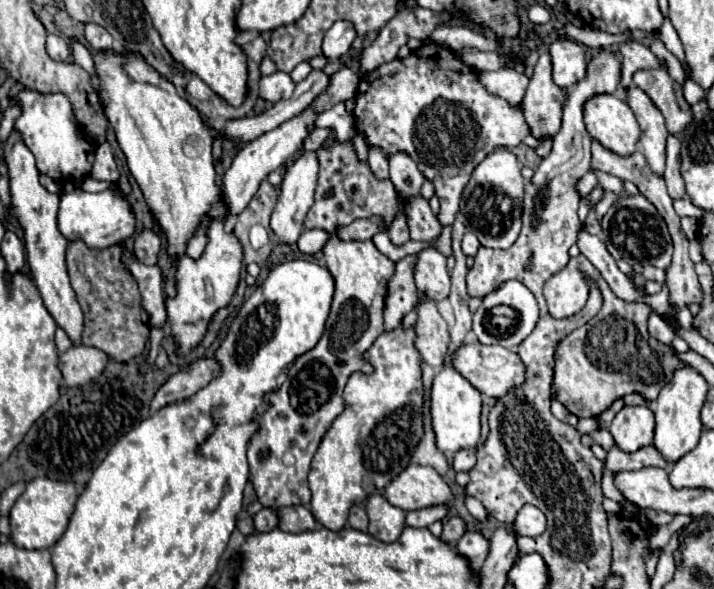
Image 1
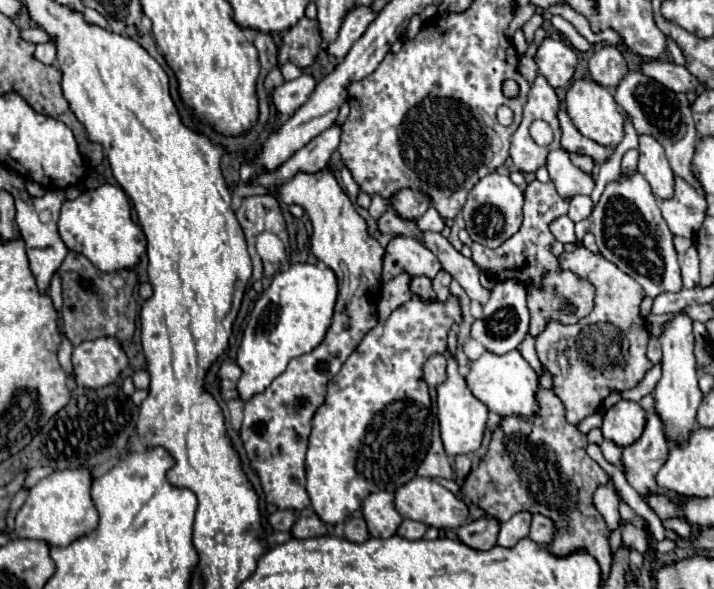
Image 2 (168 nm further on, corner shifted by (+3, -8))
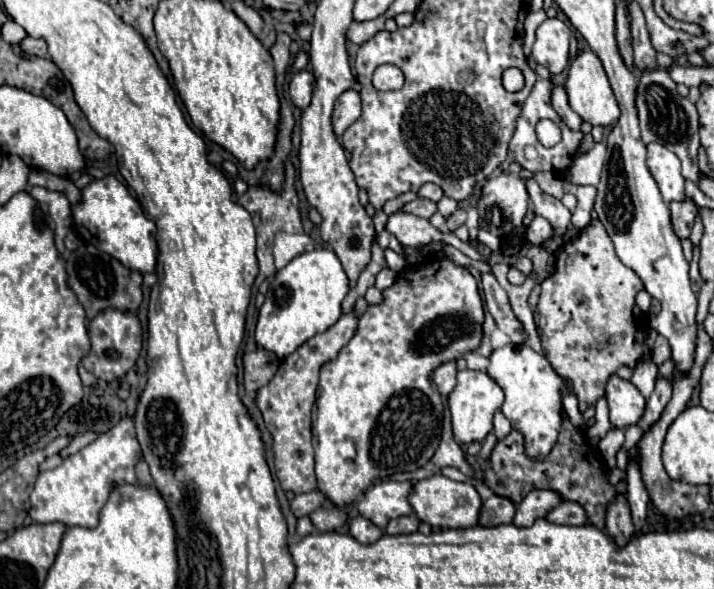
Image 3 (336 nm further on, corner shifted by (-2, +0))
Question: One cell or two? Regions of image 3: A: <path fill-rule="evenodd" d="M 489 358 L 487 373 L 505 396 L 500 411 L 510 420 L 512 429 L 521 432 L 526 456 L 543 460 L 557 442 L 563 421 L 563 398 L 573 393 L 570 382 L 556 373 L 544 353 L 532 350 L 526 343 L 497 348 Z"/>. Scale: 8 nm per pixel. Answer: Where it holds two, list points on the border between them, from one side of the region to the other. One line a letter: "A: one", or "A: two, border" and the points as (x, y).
A: one

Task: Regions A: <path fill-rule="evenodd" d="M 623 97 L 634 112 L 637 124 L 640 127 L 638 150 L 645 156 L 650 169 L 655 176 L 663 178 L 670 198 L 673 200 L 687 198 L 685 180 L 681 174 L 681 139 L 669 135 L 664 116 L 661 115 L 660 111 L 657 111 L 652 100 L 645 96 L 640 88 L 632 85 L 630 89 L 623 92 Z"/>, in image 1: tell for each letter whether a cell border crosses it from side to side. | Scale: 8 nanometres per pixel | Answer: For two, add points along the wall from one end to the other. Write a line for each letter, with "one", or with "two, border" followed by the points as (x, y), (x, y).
A: two, border (669, 135), (666, 138), (663, 177)

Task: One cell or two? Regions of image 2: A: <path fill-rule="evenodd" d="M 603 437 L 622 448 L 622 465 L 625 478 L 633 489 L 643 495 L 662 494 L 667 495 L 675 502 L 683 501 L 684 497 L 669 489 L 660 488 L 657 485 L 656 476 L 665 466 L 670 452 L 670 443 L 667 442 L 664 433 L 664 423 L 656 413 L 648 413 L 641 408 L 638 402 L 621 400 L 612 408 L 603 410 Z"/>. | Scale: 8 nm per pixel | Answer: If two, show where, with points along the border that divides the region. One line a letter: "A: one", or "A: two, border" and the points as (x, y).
A: two, border (648, 413), (645, 417), (645, 424), (640, 436), (622, 448)

